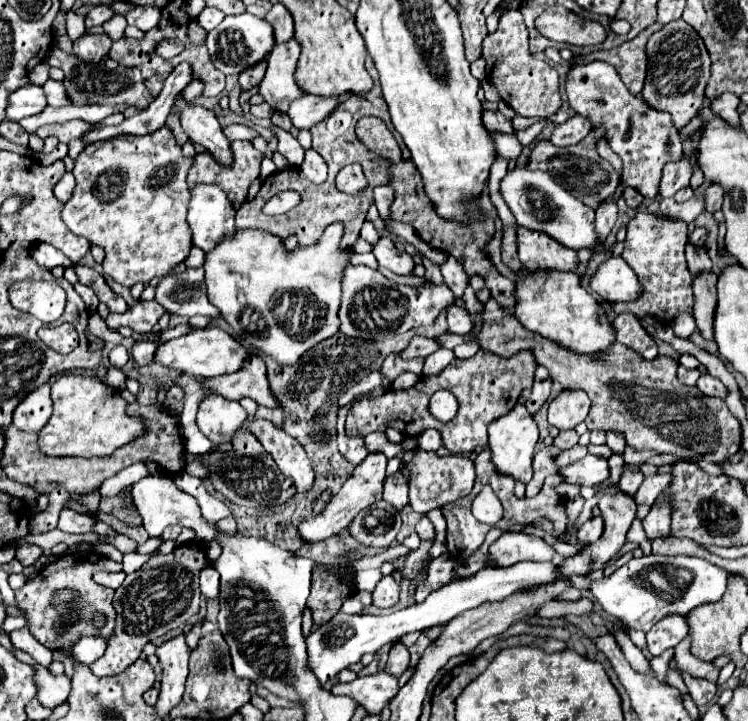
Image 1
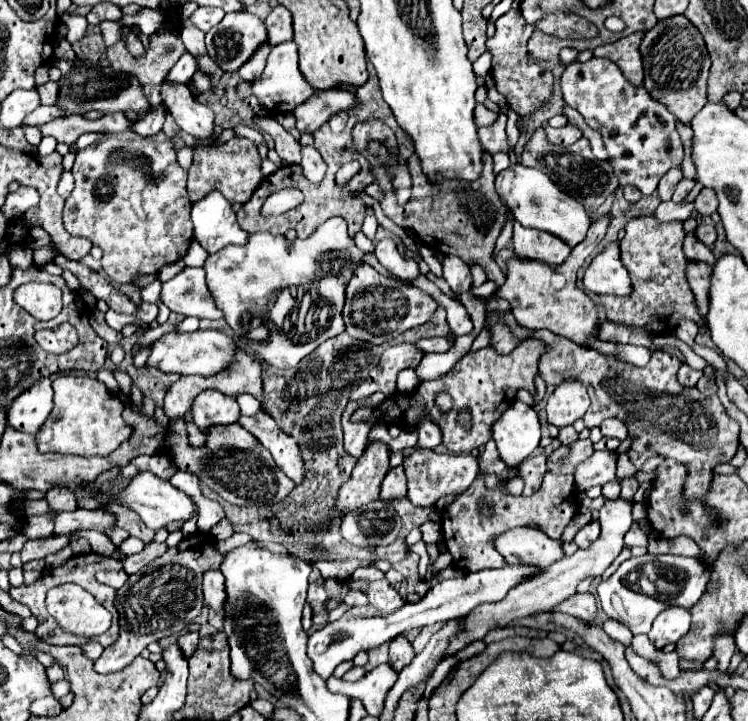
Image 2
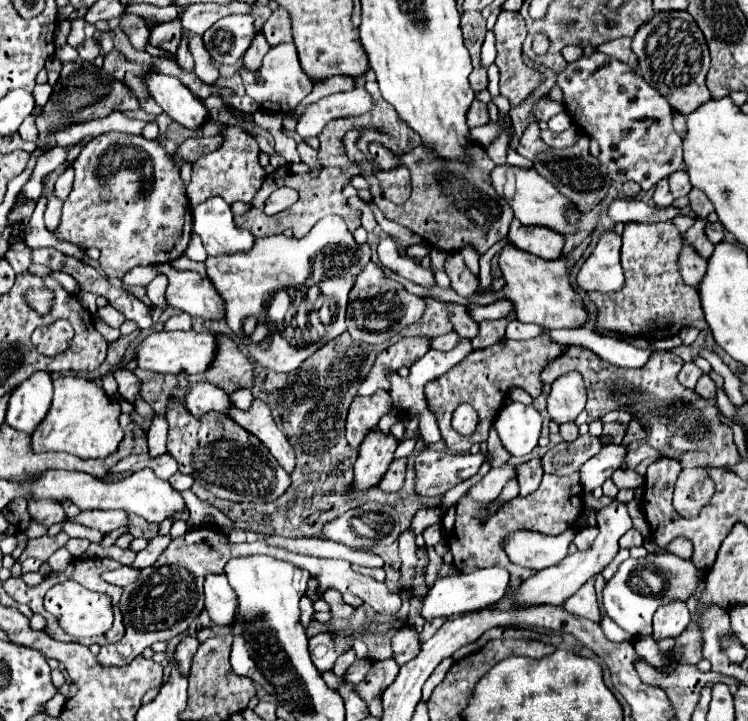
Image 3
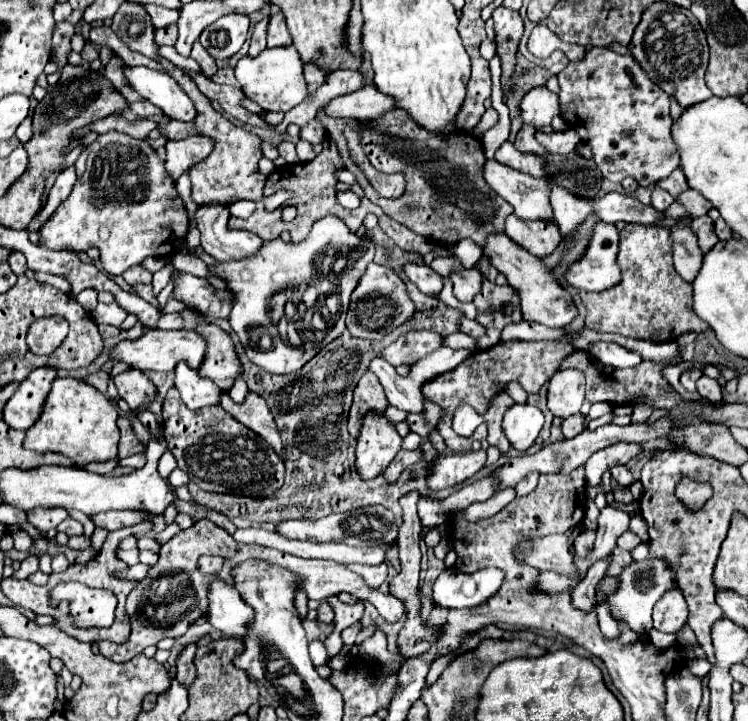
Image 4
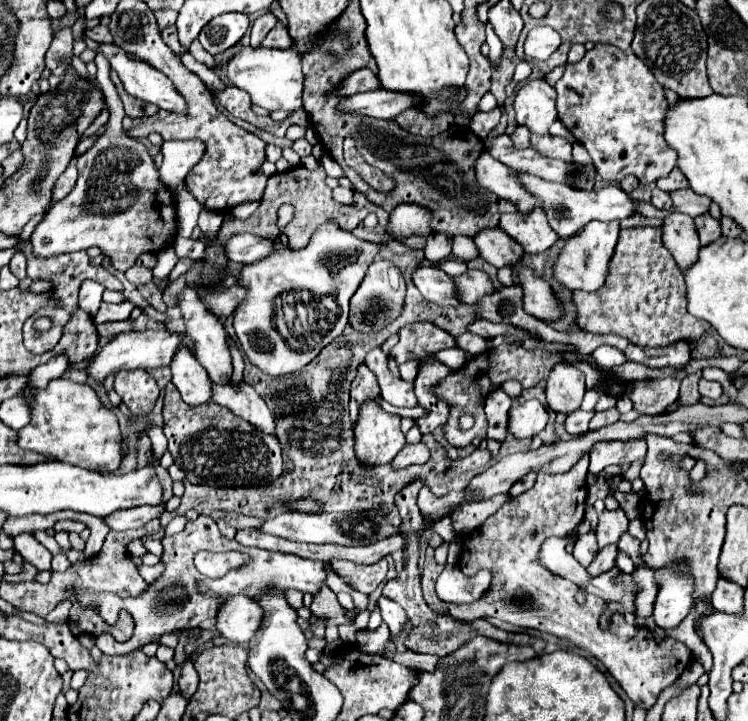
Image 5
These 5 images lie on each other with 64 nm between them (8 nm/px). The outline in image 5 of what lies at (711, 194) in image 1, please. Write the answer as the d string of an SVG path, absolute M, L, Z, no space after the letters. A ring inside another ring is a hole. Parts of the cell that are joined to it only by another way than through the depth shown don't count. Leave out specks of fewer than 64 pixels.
M686 188L686 190L680 190L680 192L672 192L670 196L674 200L676 212L684 212L684 214L688 214L692 218L696 218L700 214L706 214L708 206L712 202L706 196L700 196L696 192L692 192L692 188Z

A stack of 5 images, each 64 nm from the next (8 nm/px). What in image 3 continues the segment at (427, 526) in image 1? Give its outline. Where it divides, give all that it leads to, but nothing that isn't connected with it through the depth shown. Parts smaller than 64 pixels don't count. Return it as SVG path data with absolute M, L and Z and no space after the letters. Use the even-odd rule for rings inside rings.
M434 524L434 526L428 526L426 530L424 530L424 540L426 540L426 546L436 546L442 538L444 538L444 534L442 534L442 528L440 528L440 524Z

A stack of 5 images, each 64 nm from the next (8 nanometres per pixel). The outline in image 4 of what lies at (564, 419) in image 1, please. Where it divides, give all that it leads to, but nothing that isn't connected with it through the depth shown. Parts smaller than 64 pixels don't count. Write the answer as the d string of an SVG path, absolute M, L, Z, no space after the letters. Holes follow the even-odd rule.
M578 370L556 372L550 378L548 388L548 410L566 420L580 412L584 402L584 374Z

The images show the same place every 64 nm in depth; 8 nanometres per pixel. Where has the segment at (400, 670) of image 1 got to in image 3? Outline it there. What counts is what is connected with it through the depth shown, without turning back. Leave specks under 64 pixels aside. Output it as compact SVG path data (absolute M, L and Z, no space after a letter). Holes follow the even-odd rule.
M410 626L402 628L392 636L392 658L398 662L398 666L410 662L418 654L418 650L420 650L418 632L412 630Z

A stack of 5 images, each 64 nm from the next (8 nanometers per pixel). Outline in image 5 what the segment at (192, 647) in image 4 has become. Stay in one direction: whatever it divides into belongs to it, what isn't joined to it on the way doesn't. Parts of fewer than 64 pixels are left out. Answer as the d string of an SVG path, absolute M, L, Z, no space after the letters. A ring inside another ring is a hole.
M188 658L182 666L182 674L178 678L178 688L180 688L180 692L184 692L186 698L190 698L196 692L196 684L198 684L198 674L194 670L194 662Z

